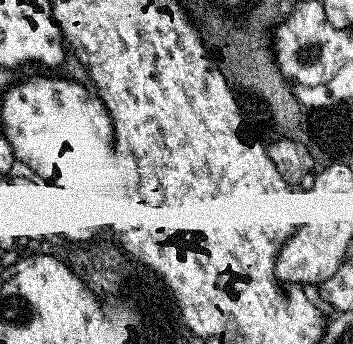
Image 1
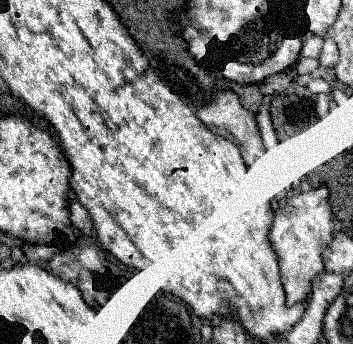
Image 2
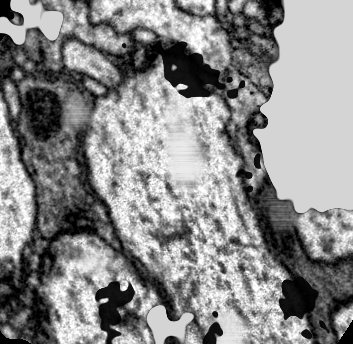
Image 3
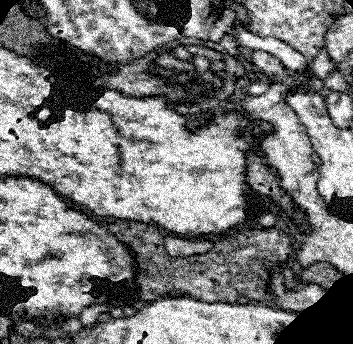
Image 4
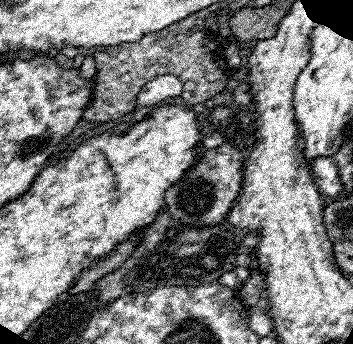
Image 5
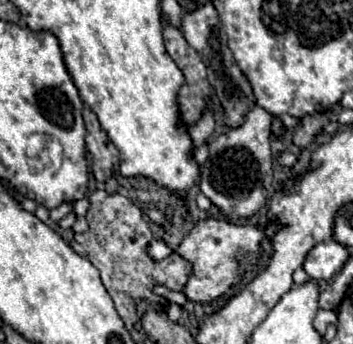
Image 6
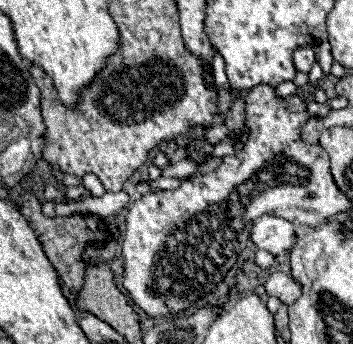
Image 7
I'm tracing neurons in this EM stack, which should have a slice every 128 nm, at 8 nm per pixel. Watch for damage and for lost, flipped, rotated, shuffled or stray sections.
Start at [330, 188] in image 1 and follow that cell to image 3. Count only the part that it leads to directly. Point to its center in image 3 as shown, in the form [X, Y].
[208, 44]

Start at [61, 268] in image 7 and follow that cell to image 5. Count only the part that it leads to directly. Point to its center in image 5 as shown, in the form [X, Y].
[198, 59]

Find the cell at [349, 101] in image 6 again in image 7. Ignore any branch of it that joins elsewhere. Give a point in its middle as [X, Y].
[305, 58]

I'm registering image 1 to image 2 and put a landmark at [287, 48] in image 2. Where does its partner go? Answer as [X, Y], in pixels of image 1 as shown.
[344, 62]

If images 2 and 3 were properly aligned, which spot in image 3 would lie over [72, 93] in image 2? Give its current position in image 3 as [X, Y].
[200, 283]

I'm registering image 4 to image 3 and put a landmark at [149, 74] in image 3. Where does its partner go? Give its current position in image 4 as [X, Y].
[278, 161]

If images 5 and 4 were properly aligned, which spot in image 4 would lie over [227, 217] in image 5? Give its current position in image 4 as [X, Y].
[224, 103]

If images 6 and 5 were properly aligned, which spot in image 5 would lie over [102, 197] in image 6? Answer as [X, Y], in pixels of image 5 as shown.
[97, 106]

